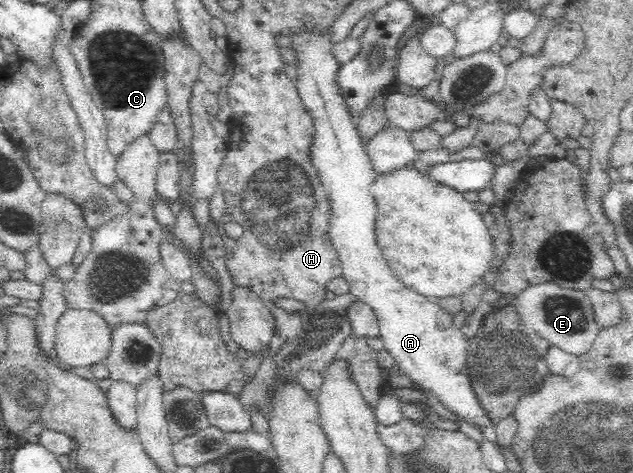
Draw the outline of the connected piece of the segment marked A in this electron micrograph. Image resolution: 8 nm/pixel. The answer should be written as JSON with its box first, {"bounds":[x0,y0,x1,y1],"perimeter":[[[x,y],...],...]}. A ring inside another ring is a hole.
{"bounds":[289,27,495,428],"perimeter":[[[297,27],[289,34],[289,48],[293,50],[297,64],[295,64],[295,88],[298,92],[298,99],[314,124],[312,141],[310,142],[310,159],[313,166],[318,171],[318,177],[322,182],[324,191],[330,200],[330,241],[338,259],[342,265],[342,277],[347,282],[350,294],[353,294],[360,302],[367,304],[377,316],[380,327],[380,337],[383,339],[384,350],[390,355],[389,361],[394,361],[397,370],[401,374],[409,377],[411,382],[419,384],[419,388],[424,391],[433,392],[437,396],[441,405],[451,414],[455,414],[460,422],[465,422],[469,426],[477,428],[491,428],[495,426],[490,418],[488,410],[482,406],[473,390],[472,380],[469,379],[467,355],[468,341],[461,330],[453,327],[453,316],[443,311],[436,303],[435,299],[430,299],[424,295],[419,295],[407,289],[393,274],[389,264],[384,259],[381,249],[376,244],[375,219],[377,214],[376,204],[373,196],[370,195],[369,185],[377,176],[372,162],[366,153],[365,142],[357,129],[356,116],[351,115],[345,95],[338,80],[342,64],[333,55],[333,29],[331,27]]]}

